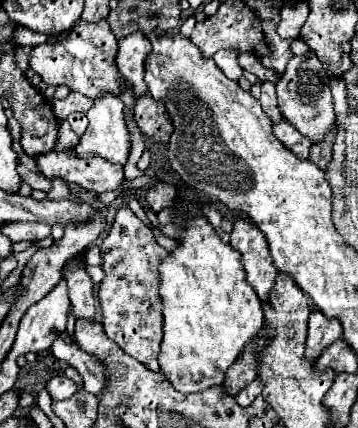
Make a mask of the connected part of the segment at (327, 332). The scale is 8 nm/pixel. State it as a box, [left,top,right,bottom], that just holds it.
[306,310,342,358]

